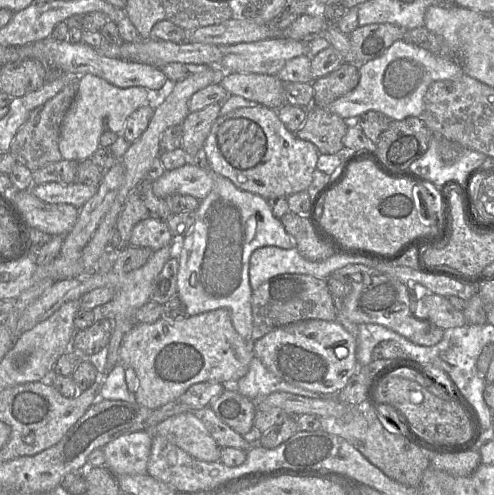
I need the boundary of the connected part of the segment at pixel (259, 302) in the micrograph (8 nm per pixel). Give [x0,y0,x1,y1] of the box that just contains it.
[251,274,336,343]

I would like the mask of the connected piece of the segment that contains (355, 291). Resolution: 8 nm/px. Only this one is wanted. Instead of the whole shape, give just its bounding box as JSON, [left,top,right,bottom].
[331,264,444,346]

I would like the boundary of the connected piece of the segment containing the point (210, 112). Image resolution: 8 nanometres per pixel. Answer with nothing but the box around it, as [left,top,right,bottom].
[181,104,221,160]

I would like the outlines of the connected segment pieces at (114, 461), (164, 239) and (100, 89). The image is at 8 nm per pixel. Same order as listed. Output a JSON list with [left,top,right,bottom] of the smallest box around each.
[[102,431,152,476],[130,218,175,252],[59,74,154,162]]

